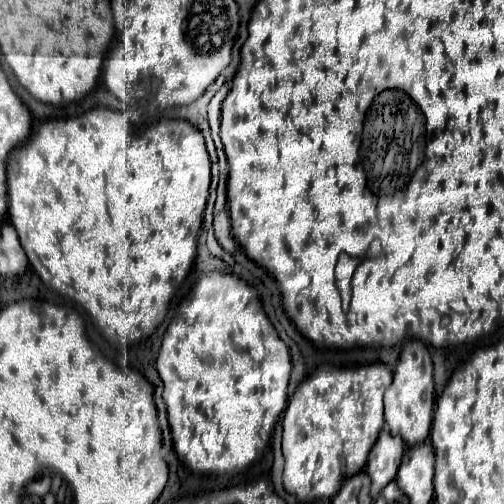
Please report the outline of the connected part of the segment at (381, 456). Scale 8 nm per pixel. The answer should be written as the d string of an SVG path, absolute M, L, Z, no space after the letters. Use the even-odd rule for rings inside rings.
M387 428L377 438L377 444L369 452L367 472L371 476L371 498L377 498L381 488L395 480L403 458L403 440L393 436Z

